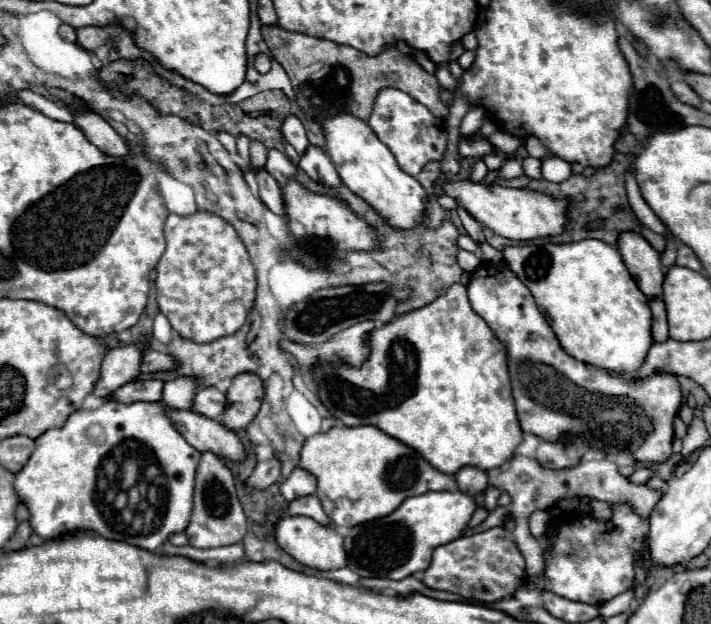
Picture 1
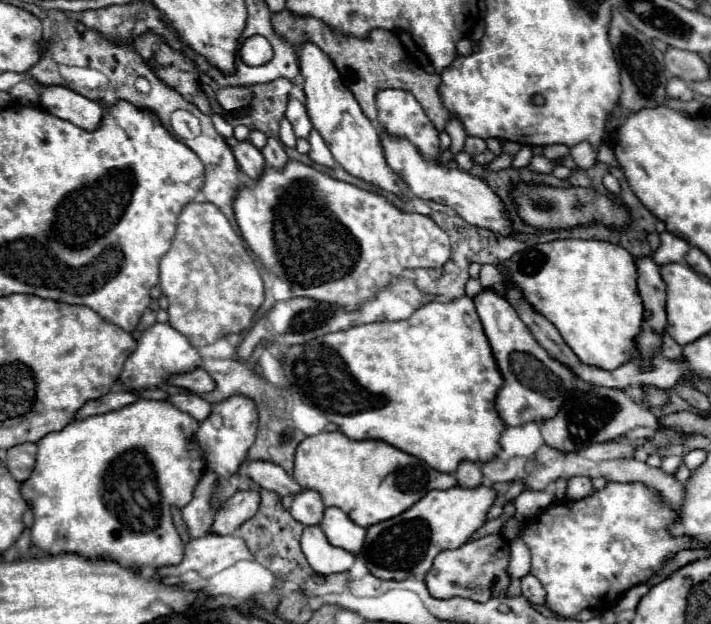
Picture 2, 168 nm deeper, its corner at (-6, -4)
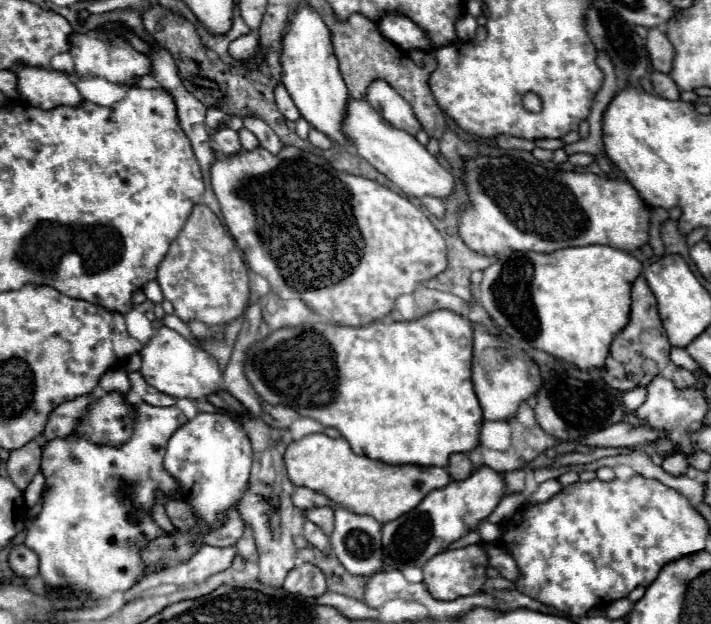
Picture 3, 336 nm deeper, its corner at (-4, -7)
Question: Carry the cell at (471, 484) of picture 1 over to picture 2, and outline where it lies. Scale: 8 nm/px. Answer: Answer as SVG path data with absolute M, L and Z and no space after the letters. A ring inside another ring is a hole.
M462 461L454 475L460 487L478 487L482 483L480 463L474 463L474 461Z

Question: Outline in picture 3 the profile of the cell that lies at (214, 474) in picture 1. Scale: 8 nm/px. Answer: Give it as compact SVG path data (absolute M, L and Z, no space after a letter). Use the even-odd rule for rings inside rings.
M158 502L158 504L154 506L152 516L154 516L154 520L156 520L166 532L176 532L176 526L174 526L172 520L166 516L166 512L164 512L164 504L162 504L162 502Z

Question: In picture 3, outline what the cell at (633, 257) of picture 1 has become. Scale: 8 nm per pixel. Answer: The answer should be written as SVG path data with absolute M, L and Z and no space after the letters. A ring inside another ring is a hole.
M638 276L632 284L632 312L628 326L616 334L610 356L606 360L606 368L600 370L600 376L618 392L626 392L636 386L646 386L654 376L658 376L664 366L670 362L670 342L664 332L664 326L658 316L656 308L656 296L652 296L652 290L648 288L648 282L644 276Z

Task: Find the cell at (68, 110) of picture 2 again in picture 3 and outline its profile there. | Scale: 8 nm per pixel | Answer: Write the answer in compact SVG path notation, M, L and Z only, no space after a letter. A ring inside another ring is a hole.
M20 66L16 70L16 76L22 100L36 108L42 110L52 110L58 106L76 108L82 104L82 94L64 72Z

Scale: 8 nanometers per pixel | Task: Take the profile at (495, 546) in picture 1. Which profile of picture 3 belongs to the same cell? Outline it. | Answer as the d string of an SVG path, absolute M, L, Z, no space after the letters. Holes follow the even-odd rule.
M480 544L466 546L460 550L446 550L426 562L424 584L436 600L456 600L460 596L472 596L482 590L488 578L486 568L488 568L488 554L484 552L484 548L480 548Z

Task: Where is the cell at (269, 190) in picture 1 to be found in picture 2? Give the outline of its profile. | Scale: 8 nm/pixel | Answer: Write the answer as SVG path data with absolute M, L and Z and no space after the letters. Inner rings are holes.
M234 141L232 143L232 153L234 159L238 163L238 167L250 177L250 179L258 179L258 175L264 169L264 157L258 149L254 149L254 145L250 145L250 141Z

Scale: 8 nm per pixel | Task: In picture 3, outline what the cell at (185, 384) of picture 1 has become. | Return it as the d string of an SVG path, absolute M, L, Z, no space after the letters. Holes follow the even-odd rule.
M114 368L114 370L108 370L100 384L98 384L98 390L100 392L120 392L120 396L128 396L132 386L130 386L130 378L128 378L128 372L122 370L122 368Z

